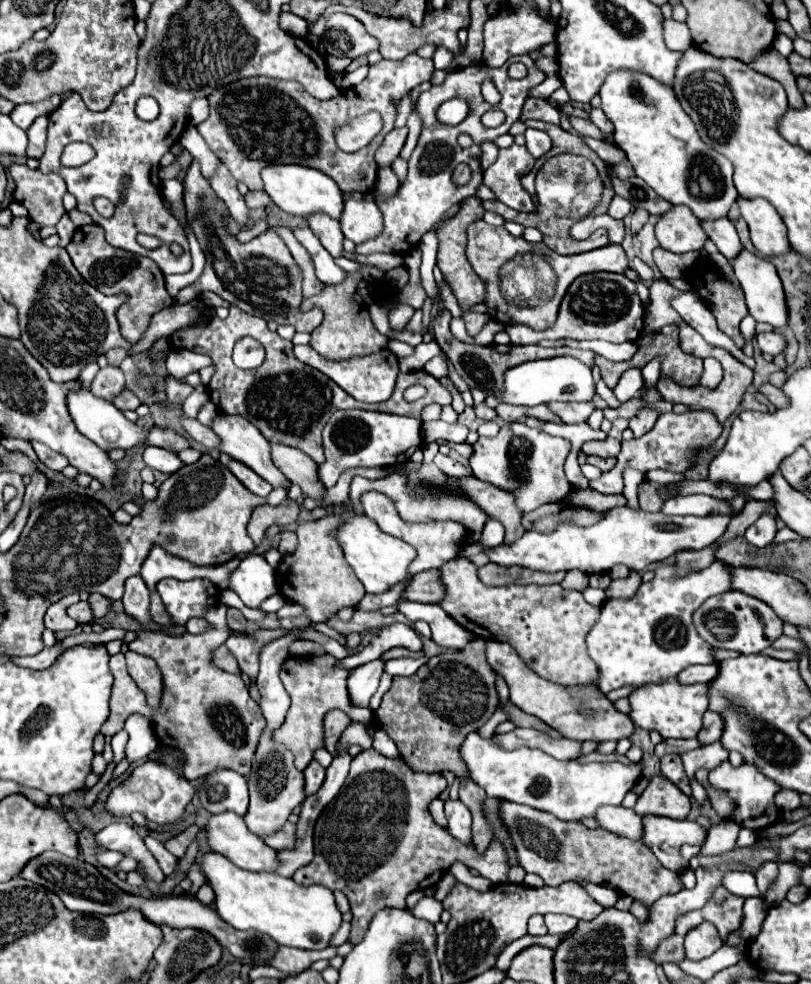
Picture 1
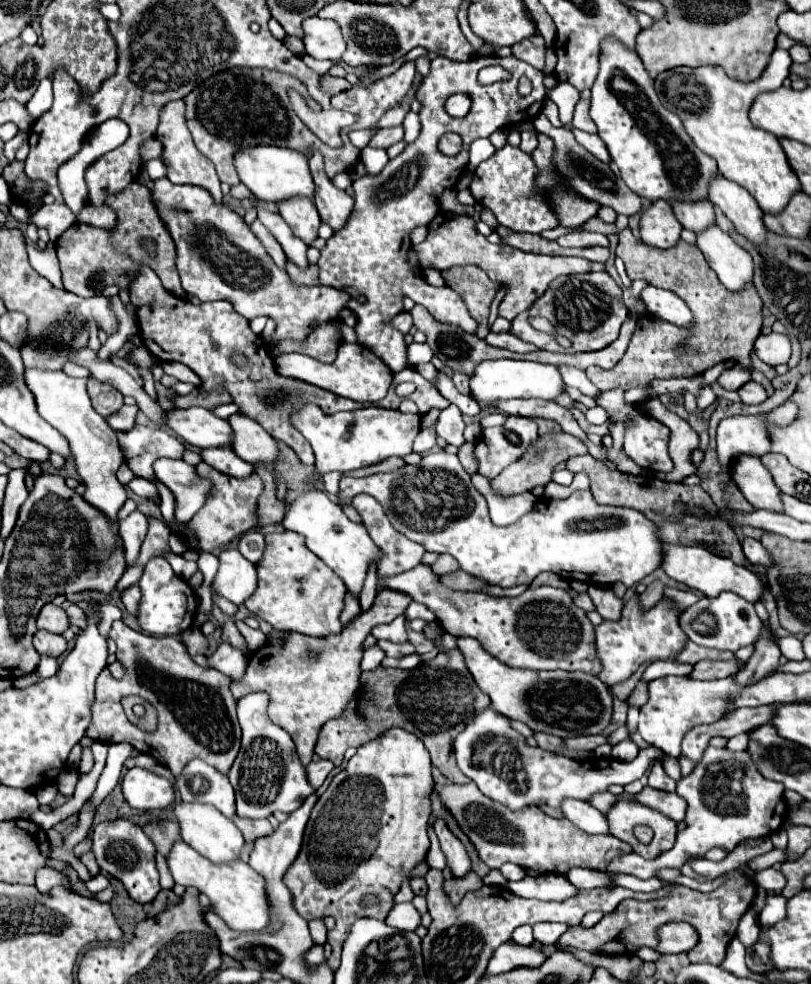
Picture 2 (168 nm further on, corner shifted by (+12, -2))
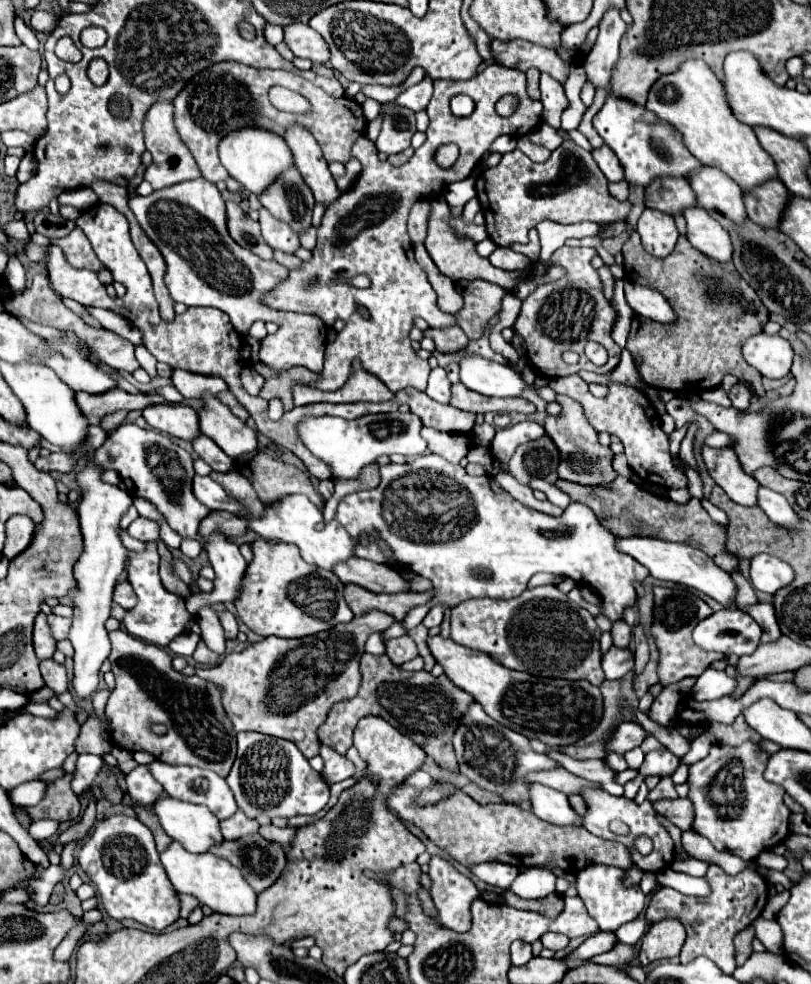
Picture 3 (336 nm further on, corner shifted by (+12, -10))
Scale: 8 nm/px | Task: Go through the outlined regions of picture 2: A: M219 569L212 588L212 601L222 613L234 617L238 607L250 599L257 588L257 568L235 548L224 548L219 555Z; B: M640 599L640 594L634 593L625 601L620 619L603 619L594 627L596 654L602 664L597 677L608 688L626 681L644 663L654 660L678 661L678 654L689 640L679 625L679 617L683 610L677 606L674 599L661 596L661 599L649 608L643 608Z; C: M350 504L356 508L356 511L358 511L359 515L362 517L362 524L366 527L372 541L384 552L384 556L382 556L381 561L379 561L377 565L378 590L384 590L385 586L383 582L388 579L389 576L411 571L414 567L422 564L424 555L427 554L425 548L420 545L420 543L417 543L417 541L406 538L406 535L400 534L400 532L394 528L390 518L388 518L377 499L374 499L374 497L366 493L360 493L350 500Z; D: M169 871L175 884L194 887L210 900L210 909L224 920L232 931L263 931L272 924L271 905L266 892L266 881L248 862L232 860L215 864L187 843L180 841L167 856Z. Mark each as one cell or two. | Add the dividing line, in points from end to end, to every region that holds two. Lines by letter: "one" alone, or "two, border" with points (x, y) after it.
A: two, border (212, 589), (225, 597), (237, 605)
B: one
C: one
D: one

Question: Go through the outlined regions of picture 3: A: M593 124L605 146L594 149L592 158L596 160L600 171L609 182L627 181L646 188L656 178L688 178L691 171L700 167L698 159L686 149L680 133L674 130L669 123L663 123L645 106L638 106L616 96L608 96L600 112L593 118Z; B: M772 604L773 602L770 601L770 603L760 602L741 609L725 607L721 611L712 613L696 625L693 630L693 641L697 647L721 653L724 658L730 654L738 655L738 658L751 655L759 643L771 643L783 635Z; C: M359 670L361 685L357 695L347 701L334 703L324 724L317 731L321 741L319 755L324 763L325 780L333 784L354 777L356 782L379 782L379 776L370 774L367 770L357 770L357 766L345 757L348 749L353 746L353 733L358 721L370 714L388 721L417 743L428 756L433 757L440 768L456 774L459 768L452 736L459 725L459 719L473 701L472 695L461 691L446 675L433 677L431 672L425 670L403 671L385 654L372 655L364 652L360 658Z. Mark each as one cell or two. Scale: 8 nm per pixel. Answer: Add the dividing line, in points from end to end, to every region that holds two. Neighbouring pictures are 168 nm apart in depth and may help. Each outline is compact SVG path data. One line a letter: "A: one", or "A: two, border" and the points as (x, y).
A: two, border (605, 146), (612, 151), (623, 167), (625, 179)
B: two, border (740, 609), (761, 629), (761, 642)
C: two, border (321, 743), (324, 742), (344, 755)

